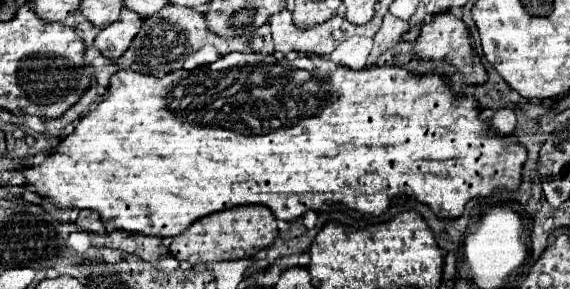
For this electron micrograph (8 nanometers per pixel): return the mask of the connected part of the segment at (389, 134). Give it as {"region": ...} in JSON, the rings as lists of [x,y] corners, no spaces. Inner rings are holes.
{"region":[[[230,52],[216,62],[200,66],[200,70],[176,70],[166,76],[148,76],[132,70],[120,70],[110,78],[110,86],[98,106],[76,120],[74,132],[64,136],[54,152],[46,154],[46,160],[40,164],[18,168],[18,172],[26,178],[24,188],[46,198],[50,204],[58,208],[88,208],[100,214],[104,226],[114,226],[126,232],[138,232],[146,236],[178,236],[182,234],[194,220],[208,216],[212,212],[228,210],[244,204],[264,204],[272,210],[278,220],[294,220],[300,218],[306,210],[338,210],[338,206],[346,206],[350,210],[358,210],[364,214],[382,214],[390,206],[390,198],[394,196],[414,196],[418,202],[428,204],[438,218],[458,218],[464,210],[464,204],[476,196],[488,196],[494,188],[516,190],[520,184],[522,164],[526,162],[526,148],[508,136],[490,134],[486,122],[478,118],[480,108],[472,96],[454,96],[448,84],[436,76],[412,76],[404,68],[384,66],[384,68],[364,68],[350,70],[346,66],[336,66],[334,62],[322,60],[320,56],[300,56],[300,58],[274,58],[264,54],[240,54]]]}

